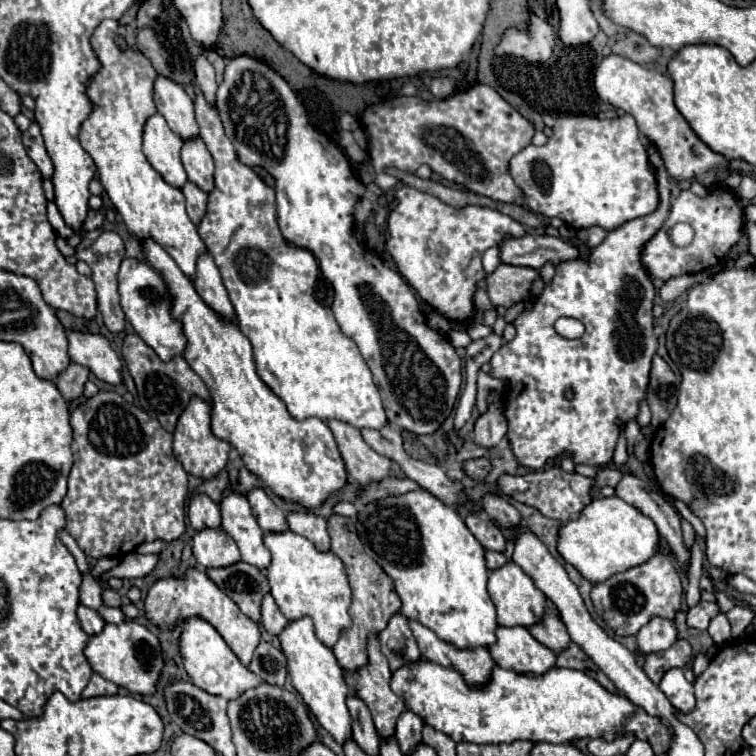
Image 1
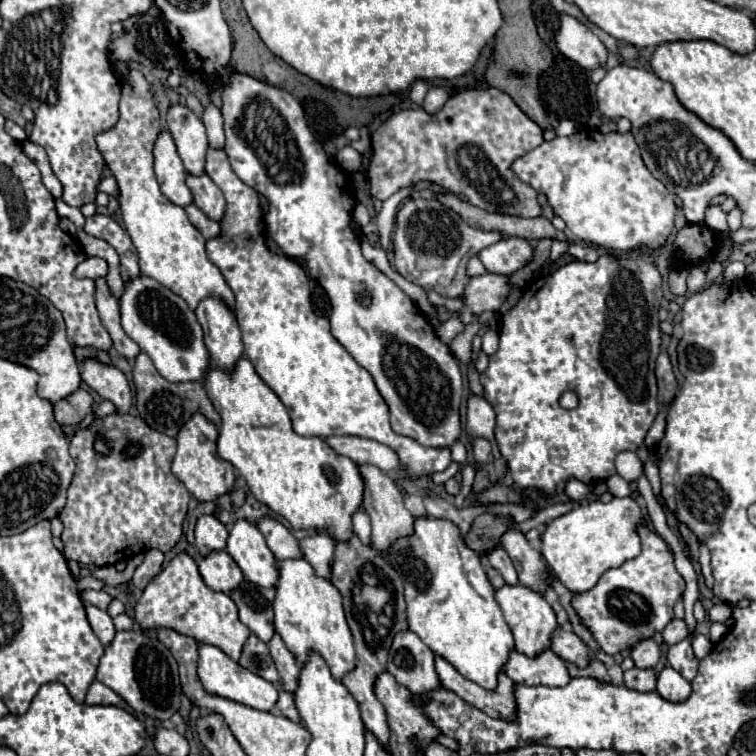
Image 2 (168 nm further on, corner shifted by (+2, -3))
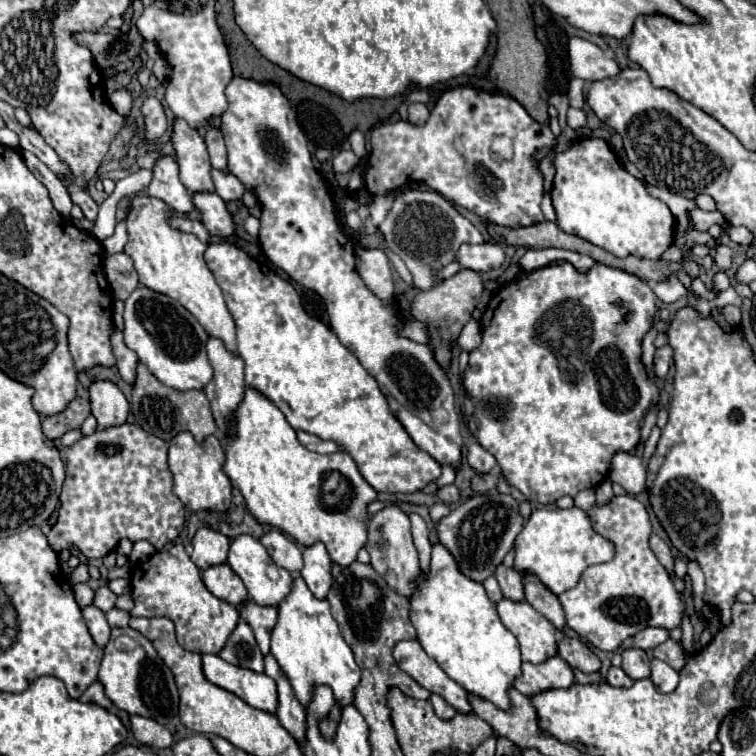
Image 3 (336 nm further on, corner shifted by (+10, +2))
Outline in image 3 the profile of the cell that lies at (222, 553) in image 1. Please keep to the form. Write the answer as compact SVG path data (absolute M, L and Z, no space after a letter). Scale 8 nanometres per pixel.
M214 564L208 566L206 570L202 570L202 580L206 584L206 588L222 600L228 600L234 606L240 606L240 602L246 600L248 592L240 580L240 576L236 576L232 572L232 568L228 568L228 564Z

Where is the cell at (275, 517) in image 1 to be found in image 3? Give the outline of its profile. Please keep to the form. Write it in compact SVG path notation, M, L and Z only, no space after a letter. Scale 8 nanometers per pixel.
M270 530L260 538L260 542L268 550L268 554L276 566L282 566L294 574L298 574L302 570L302 550L296 546L296 542L292 538L288 538L286 534L282 534L278 530Z

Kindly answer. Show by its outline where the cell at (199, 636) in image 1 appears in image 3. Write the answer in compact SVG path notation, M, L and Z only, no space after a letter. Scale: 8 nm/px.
M202 654L202 670L212 684L236 694L252 708L276 712L276 682L270 676L228 664L218 654Z

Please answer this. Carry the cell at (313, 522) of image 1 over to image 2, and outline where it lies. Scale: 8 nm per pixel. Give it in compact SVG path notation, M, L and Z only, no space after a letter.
M316 533L314 537L302 539L300 549L304 553L304 559L312 565L316 577L330 579L332 557L334 557L334 541L324 533Z

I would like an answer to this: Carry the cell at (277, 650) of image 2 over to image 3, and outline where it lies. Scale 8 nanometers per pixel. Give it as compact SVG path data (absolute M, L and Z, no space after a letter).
M268 652L264 656L266 662L266 674L276 682L278 686L278 710L276 716L280 724L302 744L304 742L304 728L306 728L306 708L298 702L288 678L284 676L282 668L274 660L274 656Z

